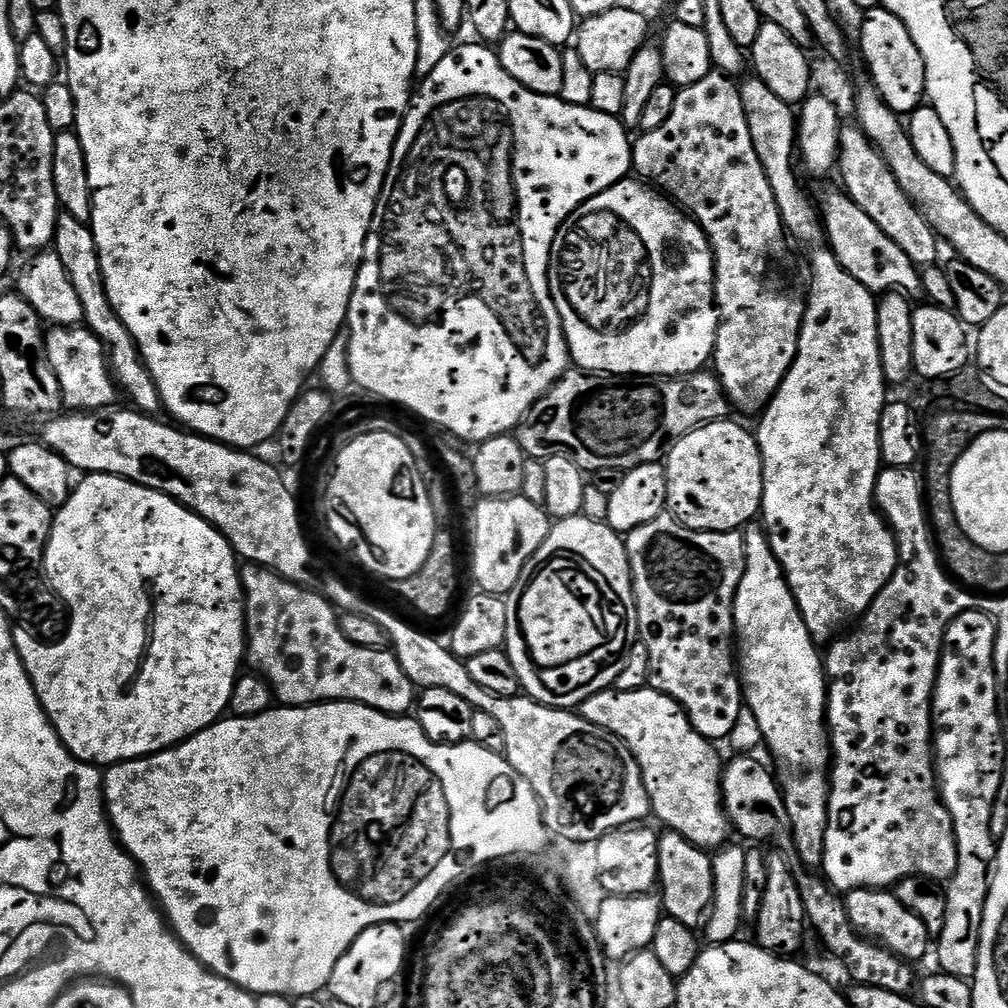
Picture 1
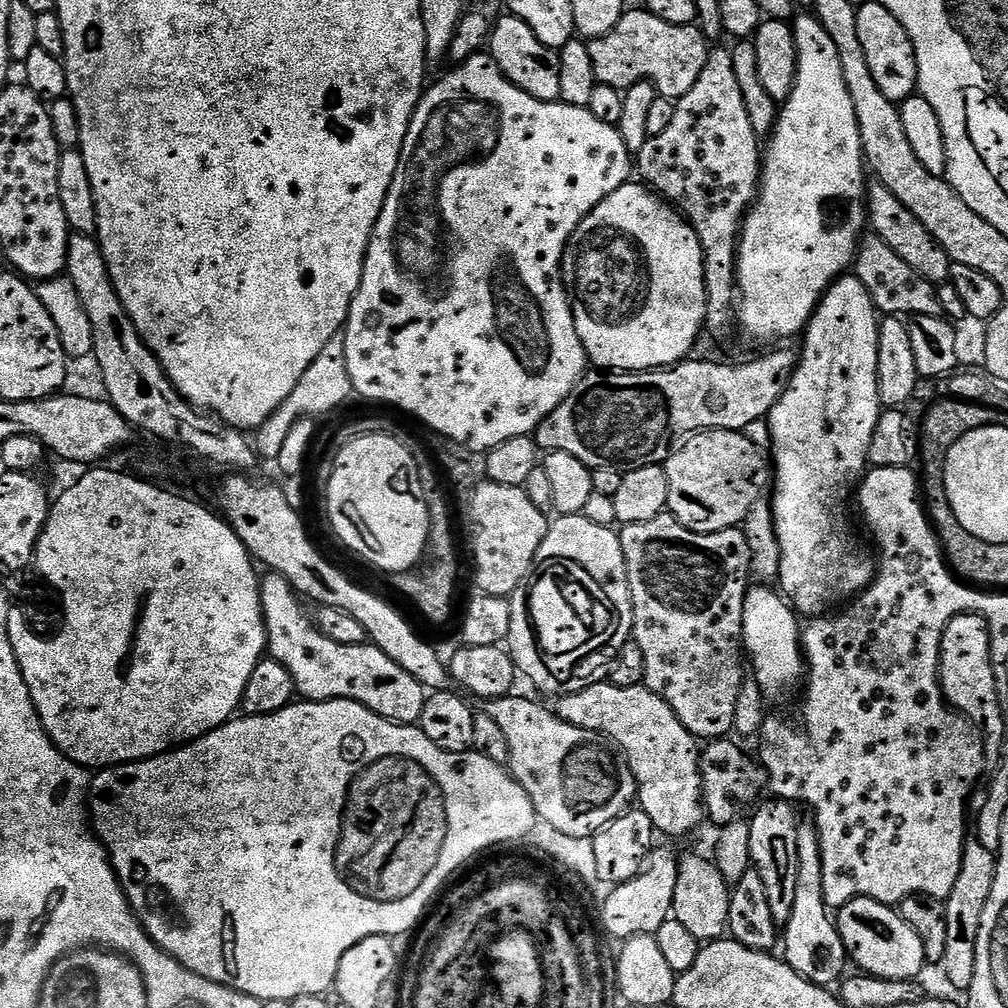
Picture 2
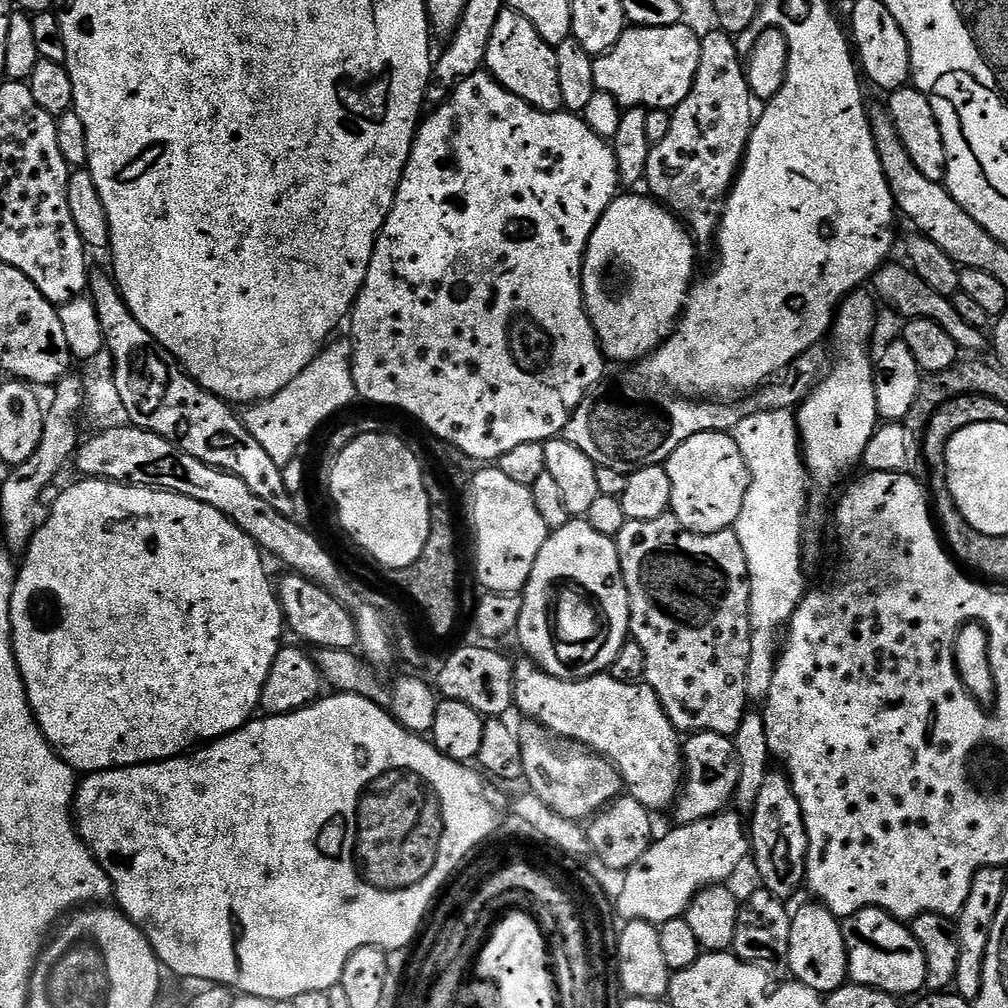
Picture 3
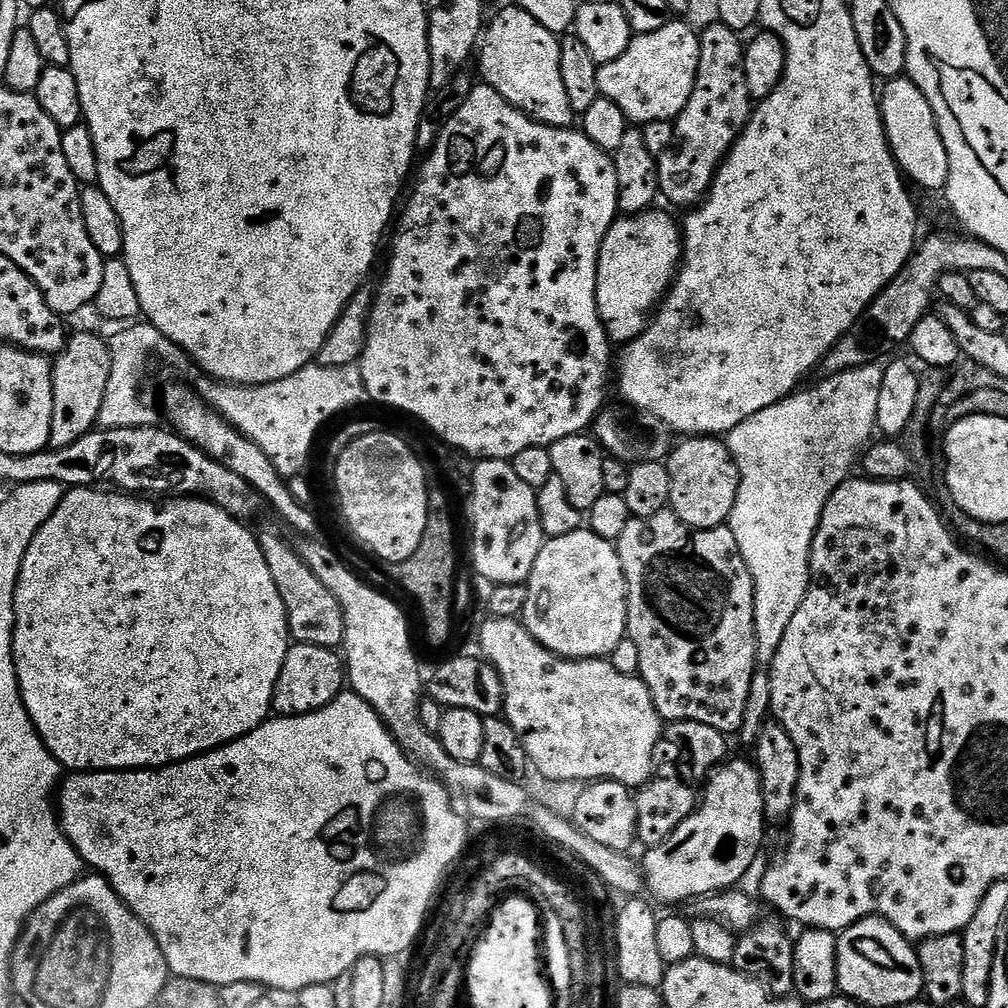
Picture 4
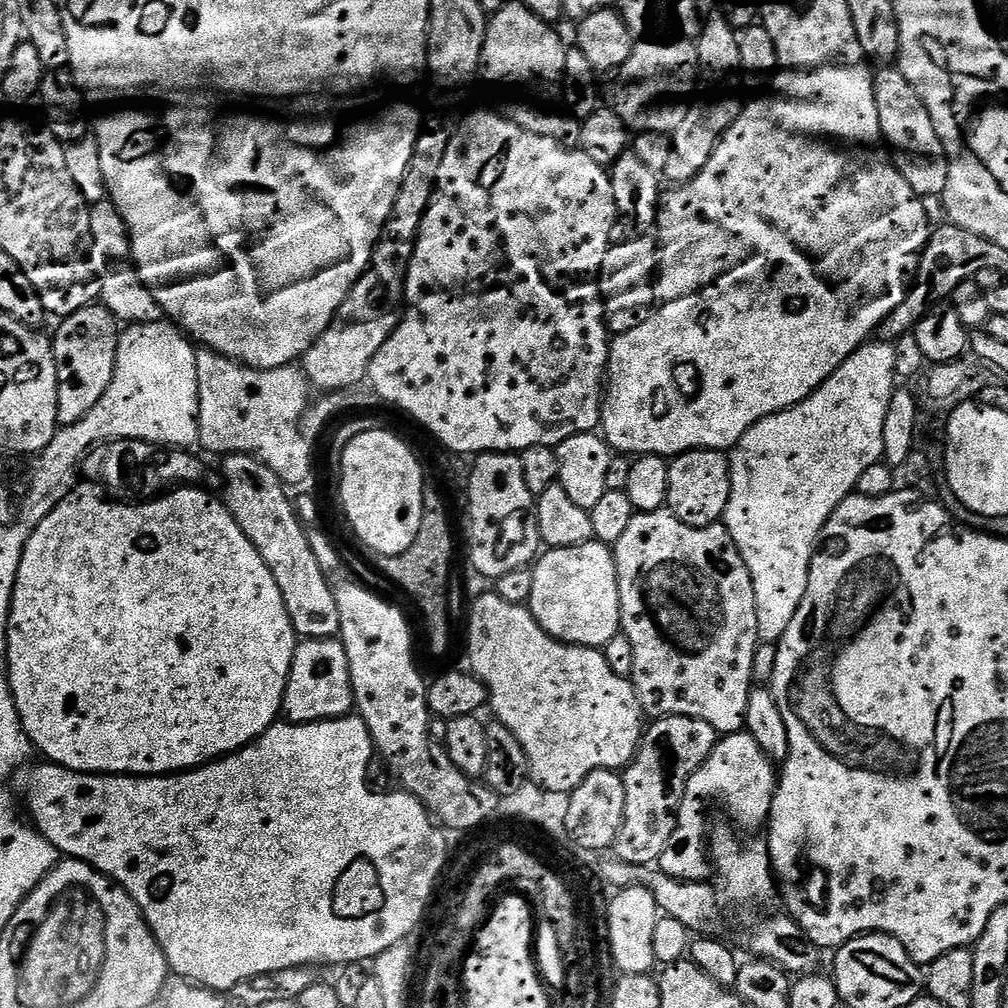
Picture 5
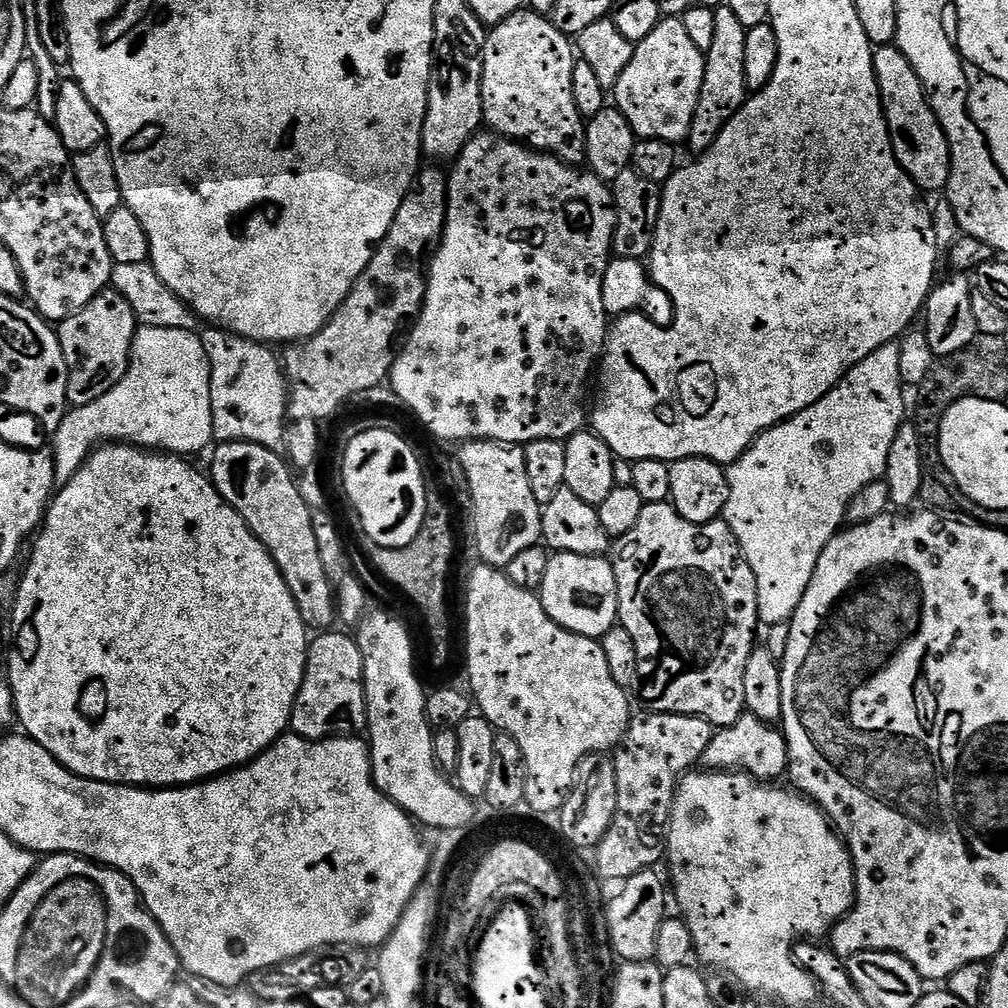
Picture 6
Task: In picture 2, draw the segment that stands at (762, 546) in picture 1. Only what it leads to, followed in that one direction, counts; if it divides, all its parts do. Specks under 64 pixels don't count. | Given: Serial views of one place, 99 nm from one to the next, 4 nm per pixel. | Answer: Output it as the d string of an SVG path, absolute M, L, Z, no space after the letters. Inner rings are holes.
M749 587L748 596L744 599L744 635L742 637L744 650L750 661L751 675L758 682L760 689L769 701L794 691L799 684L801 687L806 676L806 657L802 647L802 624L799 624L801 621L791 603L775 587L773 588ZM812 822L801 823L798 829L798 891L794 893L794 911L790 913L790 922L782 928L782 948L783 944L782 956L787 964L799 976L813 980L821 986L831 985L831 980L839 981L840 971L844 964L849 963L848 951L838 934L836 921L824 901L820 831Z

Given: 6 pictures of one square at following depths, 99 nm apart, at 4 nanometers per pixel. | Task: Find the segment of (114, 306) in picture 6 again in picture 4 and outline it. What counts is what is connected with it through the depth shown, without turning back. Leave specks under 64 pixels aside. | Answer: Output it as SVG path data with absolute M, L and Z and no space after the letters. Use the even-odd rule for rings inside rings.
M76 332L67 337L65 346L52 365L54 412L50 414L49 445L65 448L97 427L102 398L106 398L106 382L110 382L112 350L107 339L92 332Z

